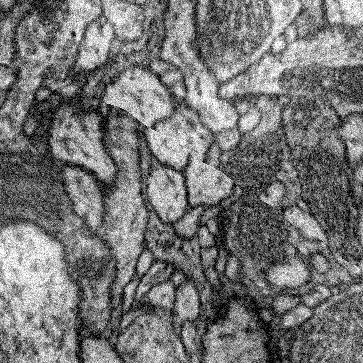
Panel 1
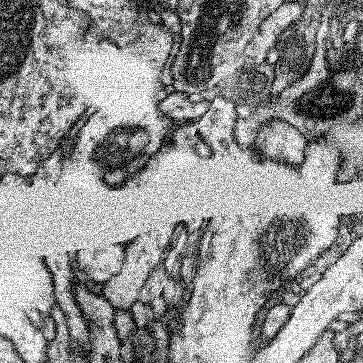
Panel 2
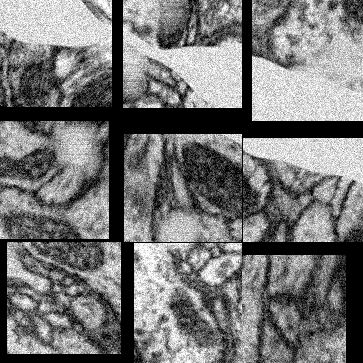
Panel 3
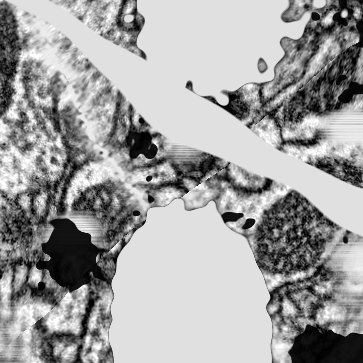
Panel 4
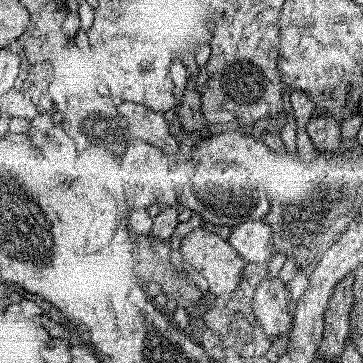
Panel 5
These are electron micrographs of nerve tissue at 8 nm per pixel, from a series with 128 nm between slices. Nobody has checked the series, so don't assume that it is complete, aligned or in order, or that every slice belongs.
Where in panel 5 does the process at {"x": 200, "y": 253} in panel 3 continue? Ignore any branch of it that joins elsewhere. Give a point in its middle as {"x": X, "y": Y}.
{"x": 164, "y": 225}

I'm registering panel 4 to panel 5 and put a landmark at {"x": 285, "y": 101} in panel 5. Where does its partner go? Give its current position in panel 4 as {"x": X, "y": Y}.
{"x": 43, "y": 135}

